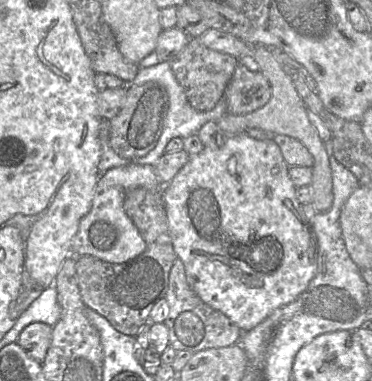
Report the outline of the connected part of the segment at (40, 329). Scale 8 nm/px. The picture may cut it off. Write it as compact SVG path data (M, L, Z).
M31 323L20 332L16 342L27 356L42 363L51 343L52 330L46 323Z

